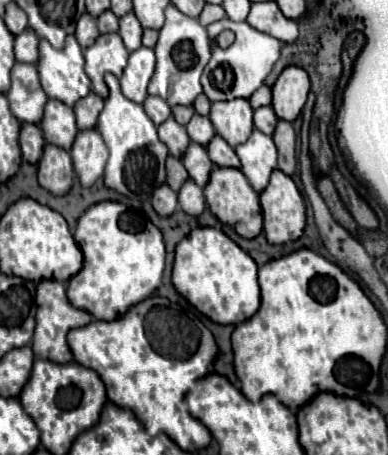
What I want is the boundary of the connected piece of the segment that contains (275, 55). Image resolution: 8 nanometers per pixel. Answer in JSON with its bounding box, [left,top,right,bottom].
[201,17,281,101]

